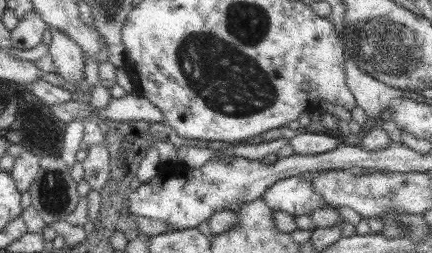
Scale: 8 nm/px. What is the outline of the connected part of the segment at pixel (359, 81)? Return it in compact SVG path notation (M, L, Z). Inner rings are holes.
M343 53L345 57L344 63L344 78L345 85L347 86L348 92L352 95L356 105L362 108L365 115L368 117L369 124L379 123L379 115L386 108L390 108L394 100L400 99L400 91L396 89L384 86L380 81L372 79L370 75L366 75L359 67L356 67L354 61L350 61L346 57L346 53Z

